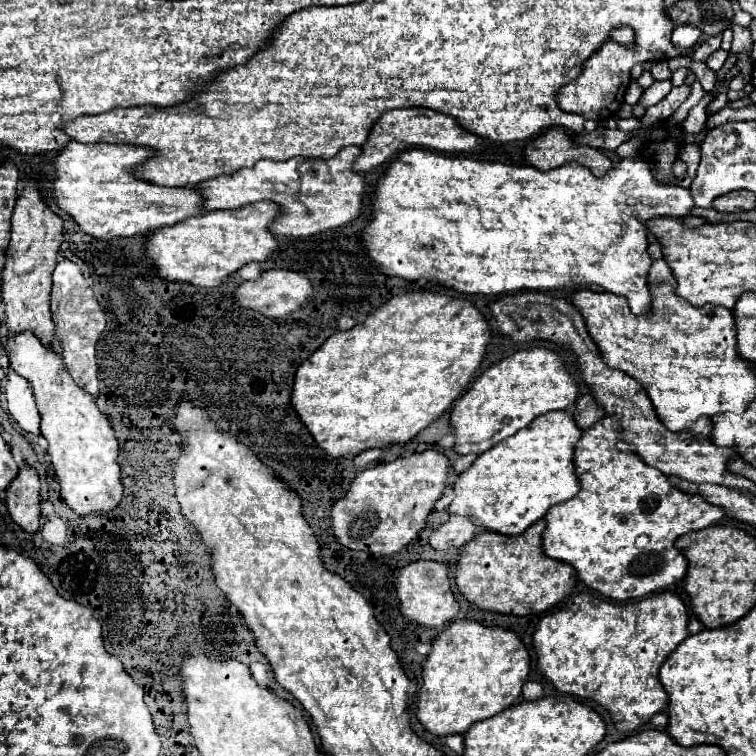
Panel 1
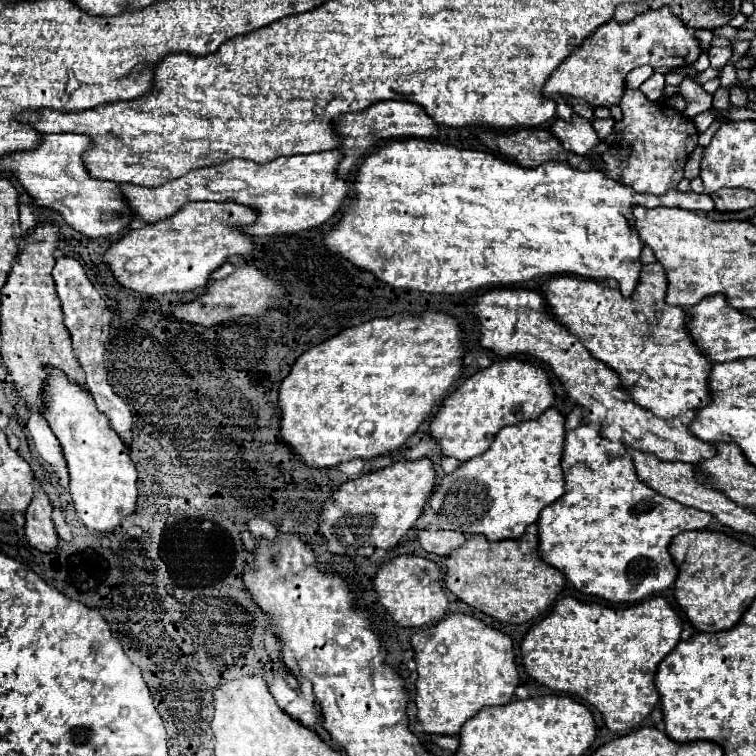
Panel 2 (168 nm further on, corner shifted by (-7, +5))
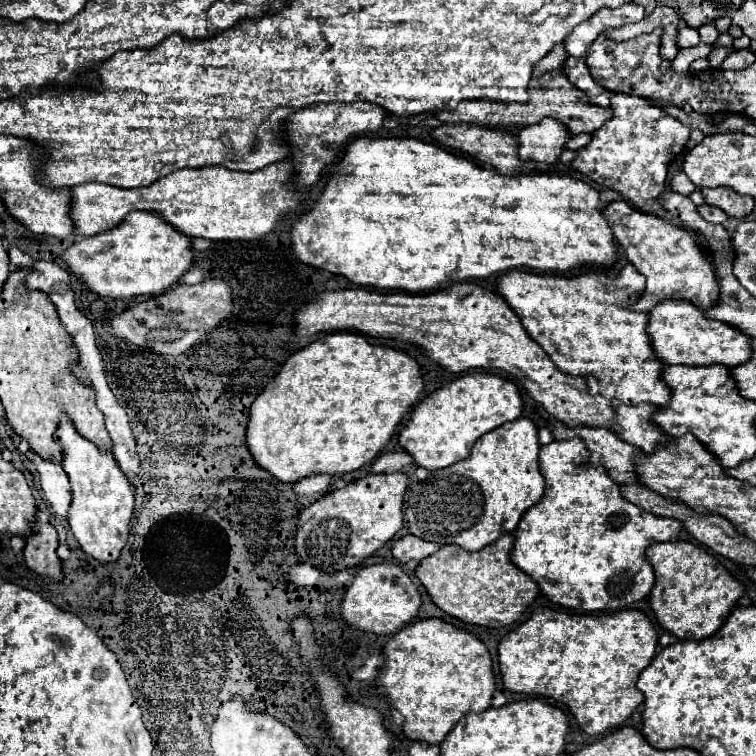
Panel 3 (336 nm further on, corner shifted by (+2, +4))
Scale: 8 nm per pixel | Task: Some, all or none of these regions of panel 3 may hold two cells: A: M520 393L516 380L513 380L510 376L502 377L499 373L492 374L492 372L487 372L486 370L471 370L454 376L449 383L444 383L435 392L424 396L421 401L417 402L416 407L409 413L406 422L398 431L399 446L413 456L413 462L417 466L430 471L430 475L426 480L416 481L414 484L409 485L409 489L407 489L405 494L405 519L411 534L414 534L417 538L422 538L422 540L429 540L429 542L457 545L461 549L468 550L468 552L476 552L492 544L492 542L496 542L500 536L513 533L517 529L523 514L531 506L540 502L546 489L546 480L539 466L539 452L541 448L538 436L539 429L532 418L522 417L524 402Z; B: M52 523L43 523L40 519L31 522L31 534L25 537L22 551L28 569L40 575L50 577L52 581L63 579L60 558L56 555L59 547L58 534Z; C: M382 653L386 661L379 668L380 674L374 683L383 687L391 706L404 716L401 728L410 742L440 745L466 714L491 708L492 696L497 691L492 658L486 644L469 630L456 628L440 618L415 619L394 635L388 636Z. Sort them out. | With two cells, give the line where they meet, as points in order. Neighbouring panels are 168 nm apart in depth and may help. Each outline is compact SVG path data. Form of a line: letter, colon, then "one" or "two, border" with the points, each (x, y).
A: two, border (521, 417), (486, 431), (471, 446), (466, 457), (430, 471)
B: one
C: one

